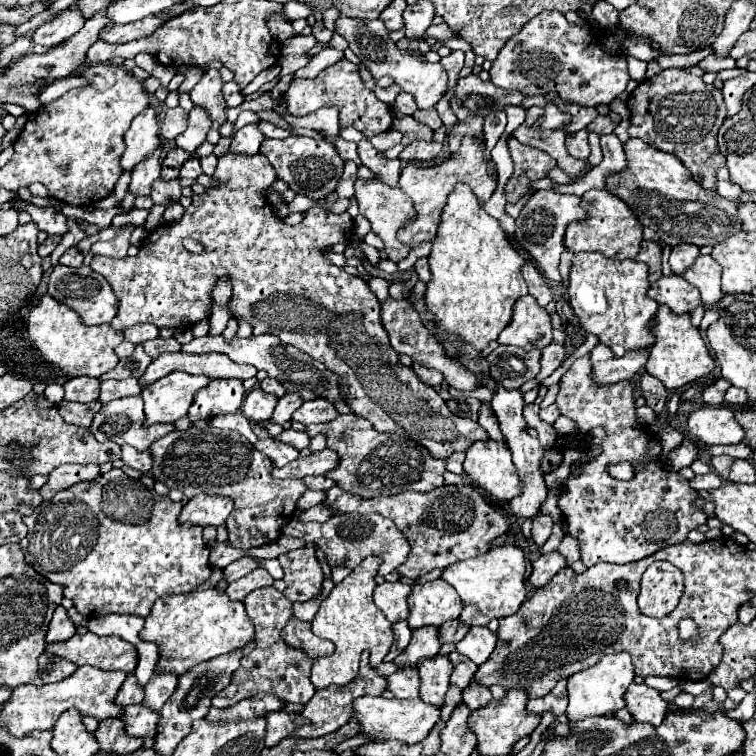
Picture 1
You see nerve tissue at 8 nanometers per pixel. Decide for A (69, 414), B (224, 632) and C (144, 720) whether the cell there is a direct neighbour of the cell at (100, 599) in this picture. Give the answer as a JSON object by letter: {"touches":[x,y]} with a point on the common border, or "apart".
{"A":"apart","B":{"touches":[167,595]},"C":"apart"}

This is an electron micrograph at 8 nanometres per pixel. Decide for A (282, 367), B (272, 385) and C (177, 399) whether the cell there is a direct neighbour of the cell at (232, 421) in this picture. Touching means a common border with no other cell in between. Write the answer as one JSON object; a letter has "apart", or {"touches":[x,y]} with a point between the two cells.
{"A":"apart","B":"apart","C":"apart"}

